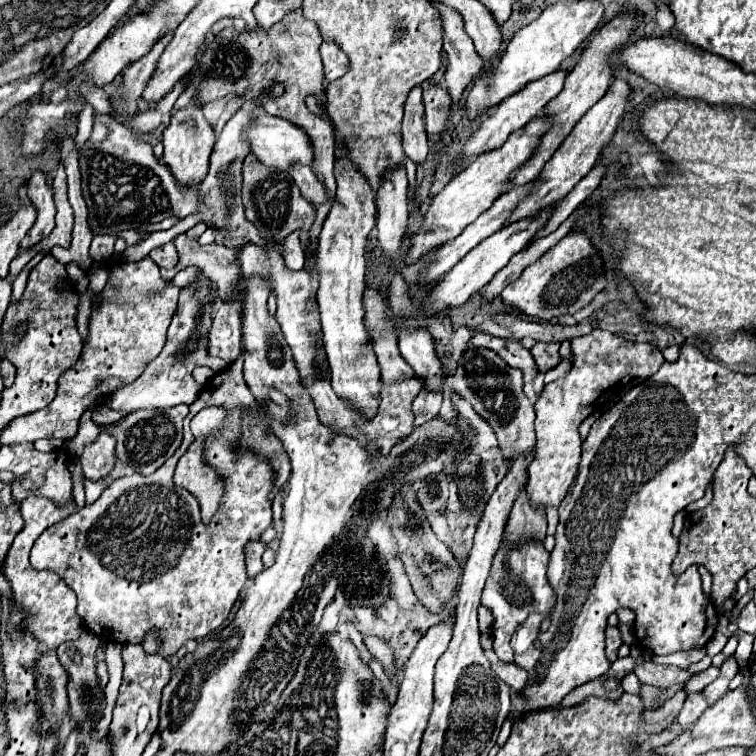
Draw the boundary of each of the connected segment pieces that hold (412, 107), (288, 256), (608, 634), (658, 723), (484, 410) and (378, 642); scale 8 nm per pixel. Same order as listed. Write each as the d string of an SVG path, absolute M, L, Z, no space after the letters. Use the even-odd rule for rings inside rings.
M416 85L410 91L408 101L404 103L404 121L402 121L402 135L404 135L404 153L420 163L428 155L428 135L424 125L424 103L422 103L422 88Z
M298 233L290 235L288 241L284 243L284 249L282 249L282 259L284 259L284 265L288 269L296 269L300 271L304 267L304 261L306 261L306 255L304 255L304 249L300 247L300 239L298 239Z
M606 627L605 631L605 653L606 657L614 663L618 659L618 649L622 645L622 637L620 637L620 631L618 627Z
M681 690L658 709L652 711L646 710L644 712L646 733L648 735L658 734L667 729L671 719L680 712L686 697L687 692Z
M472 347L458 363L458 371L452 377L452 389L464 397L474 411L494 429L498 445L506 461L518 459L534 449L534 405L522 391L522 373L508 367L494 351Z
M374 635L364 637L364 641L368 645L368 651L382 663L384 671L390 673L390 675L398 675L396 665L394 665L394 651L392 651L392 647L386 641L382 641L382 639L374 637Z

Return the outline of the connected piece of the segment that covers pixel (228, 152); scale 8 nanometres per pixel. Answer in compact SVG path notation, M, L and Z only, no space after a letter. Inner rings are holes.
M246 101L242 105L242 109L226 123L226 127L222 129L220 137L216 139L214 151L210 155L210 173L204 179L204 183L200 185L200 209L188 217L184 217L182 221L178 221L174 227L168 230L162 230L152 233L146 240L139 244L127 247L122 256L125 261L136 262L149 255L149 252L161 245L166 244L180 235L186 233L190 227L194 227L196 223L206 223L210 229L224 229L228 231L228 237L222 239L222 245L226 247L240 247L246 243L254 243L254 245L266 245L266 241L258 235L258 229L246 221L244 217L244 207L242 207L242 197L240 197L240 189L242 189L242 163L248 155L248 145L242 143L240 133L242 129L248 125L248 121L254 117L254 113L260 107L256 105L256 101Z

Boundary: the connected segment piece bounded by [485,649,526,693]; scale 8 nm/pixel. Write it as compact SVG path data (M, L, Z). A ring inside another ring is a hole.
M493 649L486 650L485 656L492 663L492 671L498 675L498 679L502 679L506 685L510 685L512 691L518 693L518 691L524 689L524 685L526 685L526 671L522 671L514 663L500 661Z

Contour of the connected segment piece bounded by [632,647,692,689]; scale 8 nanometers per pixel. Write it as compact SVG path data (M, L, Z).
M632 647L632 657L638 659L638 667L636 667L636 677L640 679L640 683L648 683L654 687L672 687L672 685L686 685L692 677L690 671L678 669L678 667L666 667L666 665L656 665L652 661L642 661L640 659L640 649Z

